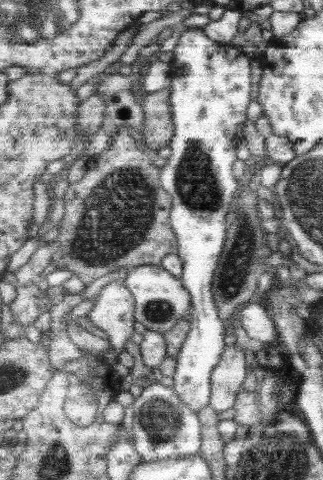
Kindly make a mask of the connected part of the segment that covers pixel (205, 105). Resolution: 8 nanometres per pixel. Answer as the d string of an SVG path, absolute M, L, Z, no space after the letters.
M201 29L187 30L181 35L170 65L170 103L173 105L174 138L169 143L171 155L162 169L162 186L173 197L173 209L170 211L170 223L178 238L177 255L183 262L181 276L178 277L190 292L193 305L190 310L190 330L176 357L176 370L173 375L173 389L181 401L195 413L209 405L212 393L212 371L220 362L226 344L223 338L229 326L223 323L218 305L214 300L211 281L220 263L220 255L226 243L227 225L225 215L231 209L231 201L237 191L237 181L233 167L237 159L237 143L244 139L243 123L247 121L246 109L251 97L251 69L249 59L243 55L239 46L231 43L215 42Z

